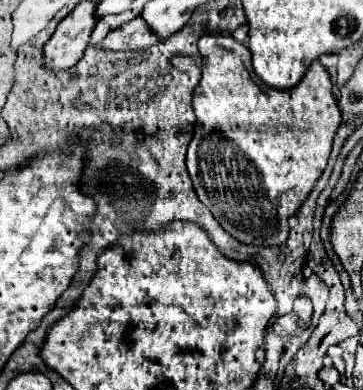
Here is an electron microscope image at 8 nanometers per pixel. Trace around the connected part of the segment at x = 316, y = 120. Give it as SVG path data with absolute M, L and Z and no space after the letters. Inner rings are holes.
M204 34L198 40L202 78L194 88L192 108L196 114L194 138L188 146L186 166L194 190L214 218L236 240L256 246L280 246L288 240L288 218L296 214L326 168L334 132L340 126L340 108L332 96L326 68L316 60L300 86L278 90L264 84L250 64L250 50L228 34Z

